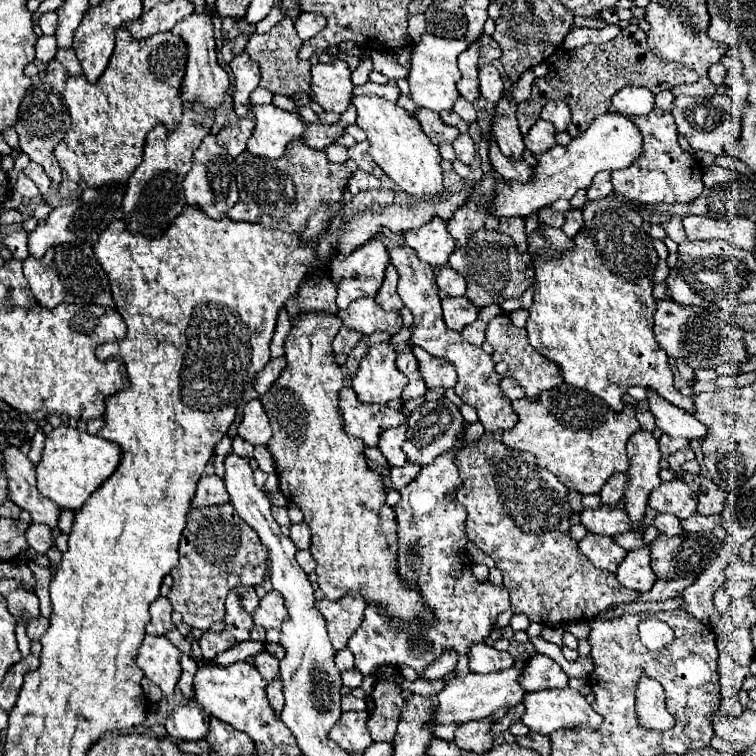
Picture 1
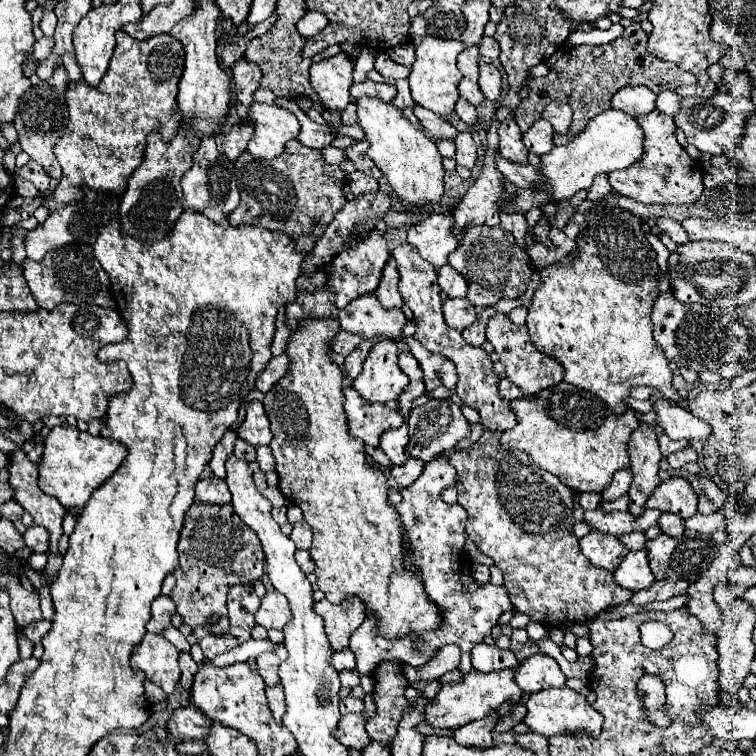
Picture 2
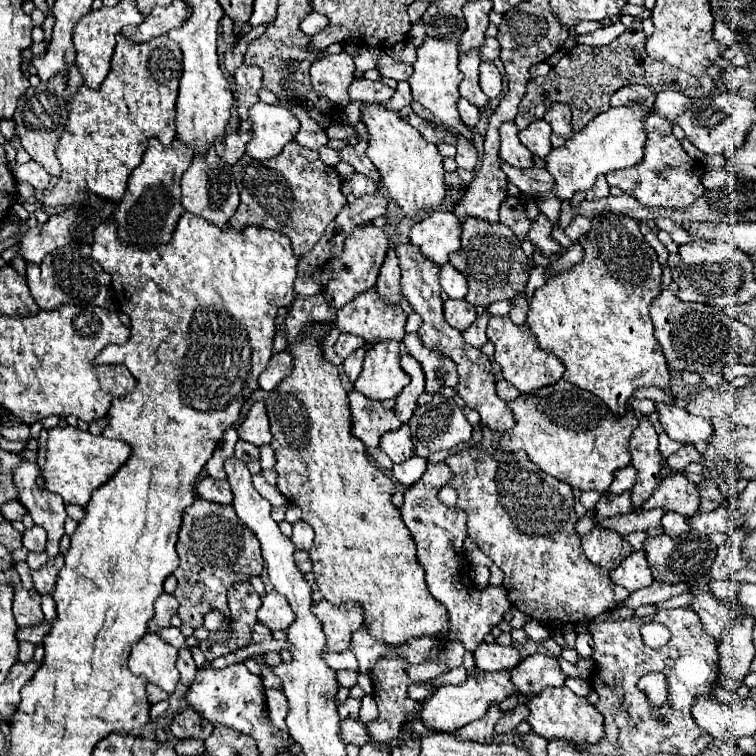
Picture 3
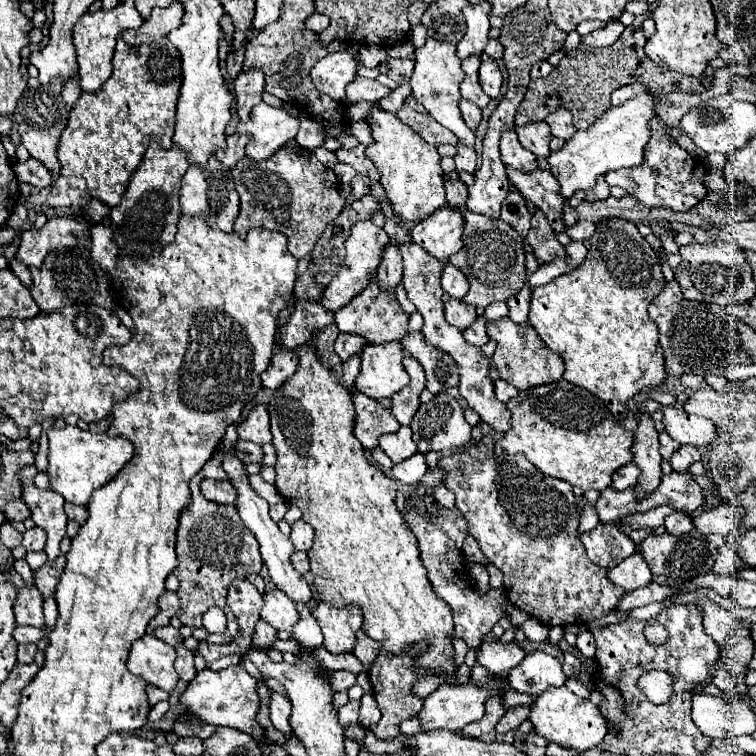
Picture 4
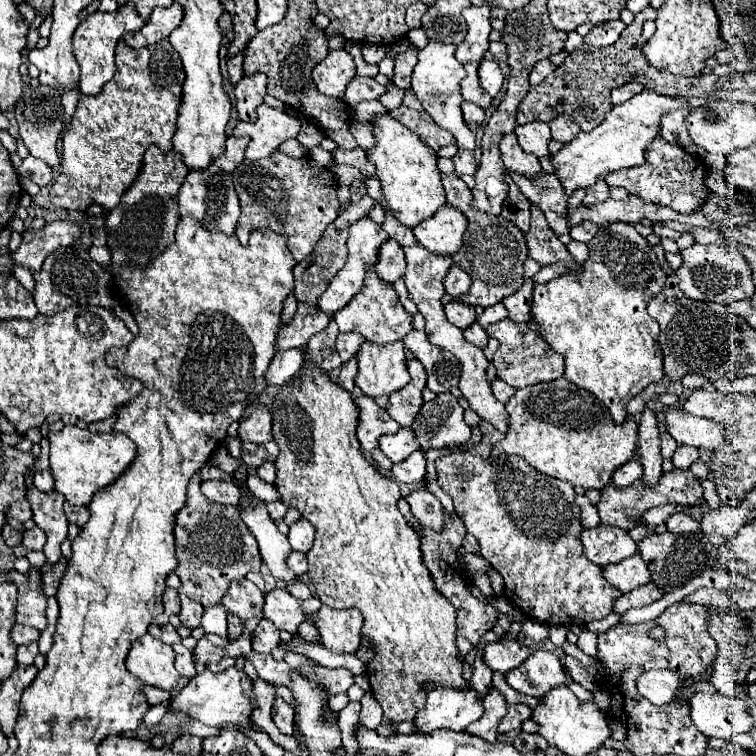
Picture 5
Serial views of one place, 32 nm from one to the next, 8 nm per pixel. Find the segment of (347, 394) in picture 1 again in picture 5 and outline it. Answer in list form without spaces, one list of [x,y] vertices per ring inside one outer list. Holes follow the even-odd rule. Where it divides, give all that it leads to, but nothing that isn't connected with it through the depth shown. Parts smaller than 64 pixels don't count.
[[[362,396],[356,400],[356,404],[360,408],[360,424],[356,434],[364,452],[376,450],[380,436],[396,434],[400,430],[396,420],[392,420],[384,408],[376,406],[372,398]]]

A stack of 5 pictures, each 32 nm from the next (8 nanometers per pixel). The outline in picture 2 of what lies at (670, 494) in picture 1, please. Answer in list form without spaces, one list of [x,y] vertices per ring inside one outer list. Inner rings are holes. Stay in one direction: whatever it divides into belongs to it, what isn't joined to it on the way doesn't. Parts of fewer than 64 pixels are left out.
[[[672,476],[658,486],[658,494],[652,494],[645,508],[674,512],[682,518],[690,518],[696,514],[698,496],[692,490],[692,484],[682,476]]]

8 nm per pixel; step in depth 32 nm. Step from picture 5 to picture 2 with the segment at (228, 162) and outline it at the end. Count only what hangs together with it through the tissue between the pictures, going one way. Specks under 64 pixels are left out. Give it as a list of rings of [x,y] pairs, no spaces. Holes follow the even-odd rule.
[[[238,124],[230,132],[226,132],[218,138],[220,144],[222,144],[222,150],[224,150],[224,154],[228,156],[230,162],[234,162],[246,150],[246,142],[252,138],[250,130],[252,130],[252,126],[244,128],[242,124]]]

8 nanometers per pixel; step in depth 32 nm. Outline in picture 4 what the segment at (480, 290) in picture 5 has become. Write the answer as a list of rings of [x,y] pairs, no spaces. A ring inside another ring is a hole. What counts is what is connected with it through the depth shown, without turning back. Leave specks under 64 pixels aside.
[[[444,178],[444,186],[446,186],[448,204],[462,210],[462,216],[466,220],[464,236],[462,236],[464,246],[460,248],[460,252],[450,256],[450,264],[458,266],[464,274],[468,274],[468,280],[470,280],[470,290],[462,300],[466,304],[482,306],[482,308],[486,308],[498,300],[508,300],[510,296],[520,292],[520,288],[524,286],[524,280],[526,280],[524,240],[508,222],[504,222],[500,218],[488,218],[488,216],[470,212],[466,208],[468,188],[462,180]],[[466,212],[468,212],[468,216],[466,216]]]

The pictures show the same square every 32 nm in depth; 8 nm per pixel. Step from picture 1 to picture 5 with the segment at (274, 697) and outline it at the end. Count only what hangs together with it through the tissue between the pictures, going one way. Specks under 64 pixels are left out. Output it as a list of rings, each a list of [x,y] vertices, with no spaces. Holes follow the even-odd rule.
[[[276,696],[276,700],[274,700],[274,708],[276,708],[276,714],[272,716],[272,720],[274,720],[276,728],[278,728],[282,734],[292,736],[292,732],[294,732],[294,722],[292,722],[292,718],[294,718],[294,710],[292,710],[292,706],[286,704],[282,698]]]

